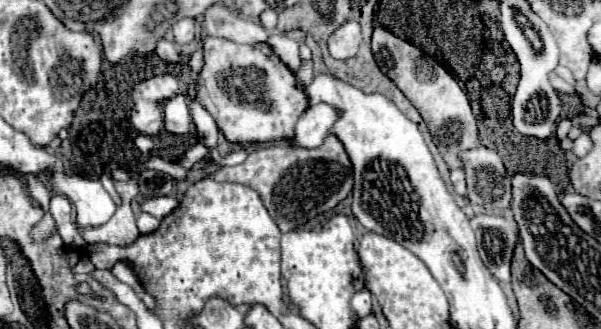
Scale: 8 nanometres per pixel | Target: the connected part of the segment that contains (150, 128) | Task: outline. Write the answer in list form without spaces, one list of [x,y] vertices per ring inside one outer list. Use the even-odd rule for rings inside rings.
[[[164,74],[144,80],[134,86],[132,90],[132,126],[142,134],[158,134],[162,128],[162,106],[166,98],[176,96],[178,92],[178,78]]]

